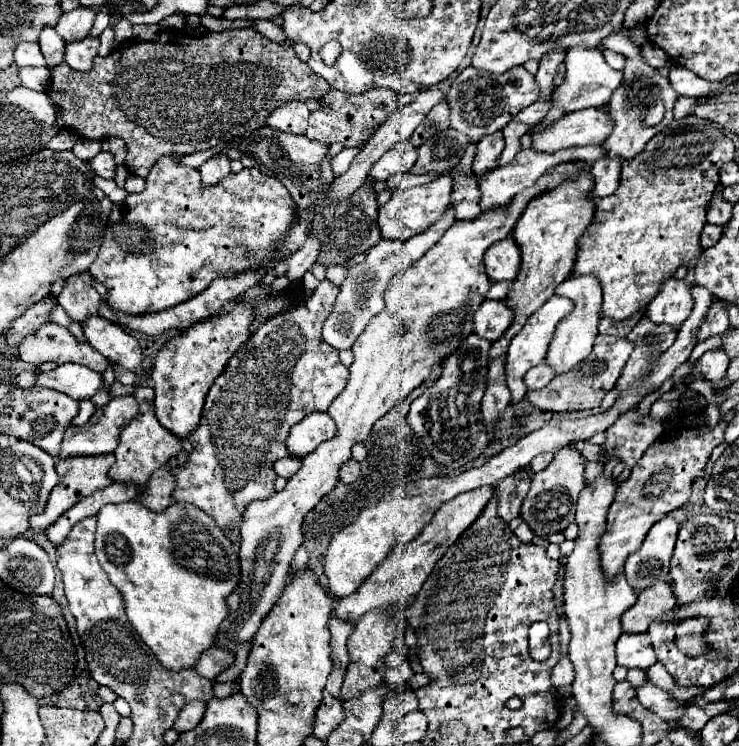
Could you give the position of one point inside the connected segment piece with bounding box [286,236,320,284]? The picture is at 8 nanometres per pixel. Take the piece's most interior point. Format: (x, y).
(301, 261)

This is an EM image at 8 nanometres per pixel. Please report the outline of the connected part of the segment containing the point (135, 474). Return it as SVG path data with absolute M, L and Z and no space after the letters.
M140 386L134 392L134 398L140 404L140 412L138 416L122 430L120 434L120 444L114 450L116 462L114 466L108 470L108 476L118 482L118 484L136 484L140 490L144 490L144 486L148 484L148 478L152 476L152 472L156 472L158 468L166 466L170 458L176 458L182 452L182 442L176 440L176 436L172 436L170 432L164 432L164 428L160 428L160 422L156 420L154 414L154 390L148 386Z

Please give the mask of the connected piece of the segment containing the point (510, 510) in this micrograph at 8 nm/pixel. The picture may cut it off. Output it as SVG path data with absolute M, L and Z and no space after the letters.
M530 472L512 474L496 486L498 492L498 516L508 524L520 516L520 506L530 488Z

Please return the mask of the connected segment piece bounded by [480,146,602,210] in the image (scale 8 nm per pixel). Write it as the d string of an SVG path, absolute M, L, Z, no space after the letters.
M600 146L570 148L570 150L560 150L560 152L554 152L554 154L538 154L538 152L532 152L532 150L520 150L510 164L496 168L496 172L488 172L484 176L484 180L480 180L480 192L482 192L480 208L488 210L488 208L496 208L496 206L508 204L518 192L522 192L524 188L532 186L550 166L556 166L560 162L570 162L570 160L584 160L588 164L594 164L598 158L602 158L602 148Z

